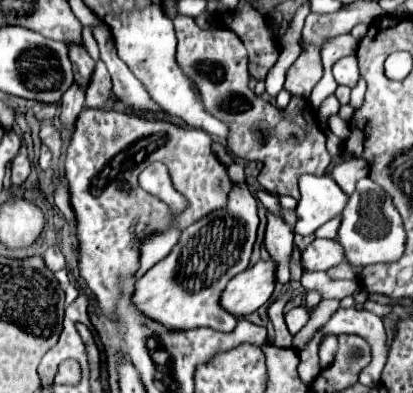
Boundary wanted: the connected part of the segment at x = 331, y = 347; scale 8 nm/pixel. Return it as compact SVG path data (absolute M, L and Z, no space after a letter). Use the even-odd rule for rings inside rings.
M324 335L318 347L318 359L320 359L320 369L326 369L334 361L334 355L338 351L338 335Z

